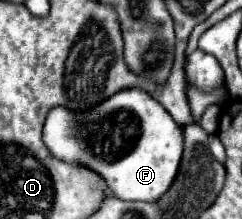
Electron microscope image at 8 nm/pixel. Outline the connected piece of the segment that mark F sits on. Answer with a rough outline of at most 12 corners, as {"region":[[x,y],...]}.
{"region":[[142,88],[48,112],[44,146],[158,202],[184,130]]}

